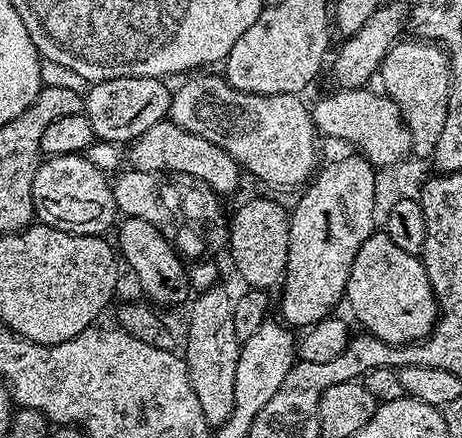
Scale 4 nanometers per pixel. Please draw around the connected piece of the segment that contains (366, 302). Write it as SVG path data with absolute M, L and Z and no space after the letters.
M373 232L362 248L358 248L358 256L354 256L354 264L350 268L346 302L352 305L353 316L364 325L361 327L367 333L391 346L423 342L436 327L438 307L423 261L415 254L402 252L402 248L398 248L398 244L394 244L394 240L390 240L390 236L383 232Z

